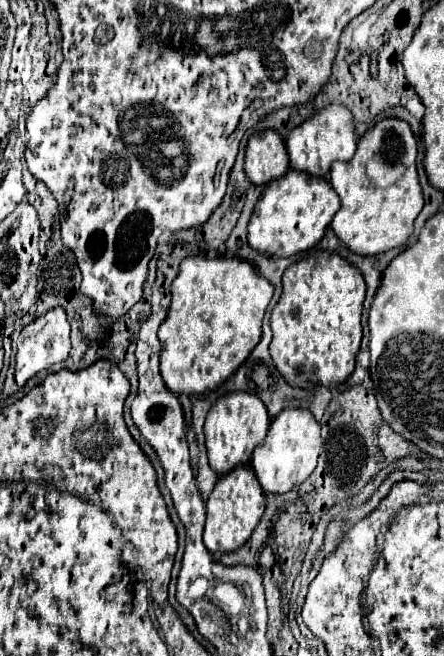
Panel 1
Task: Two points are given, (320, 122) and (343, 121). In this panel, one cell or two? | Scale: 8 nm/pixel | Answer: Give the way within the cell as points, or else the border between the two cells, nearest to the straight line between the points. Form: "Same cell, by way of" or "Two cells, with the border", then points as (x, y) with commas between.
Same cell, by way of (328, 114)

